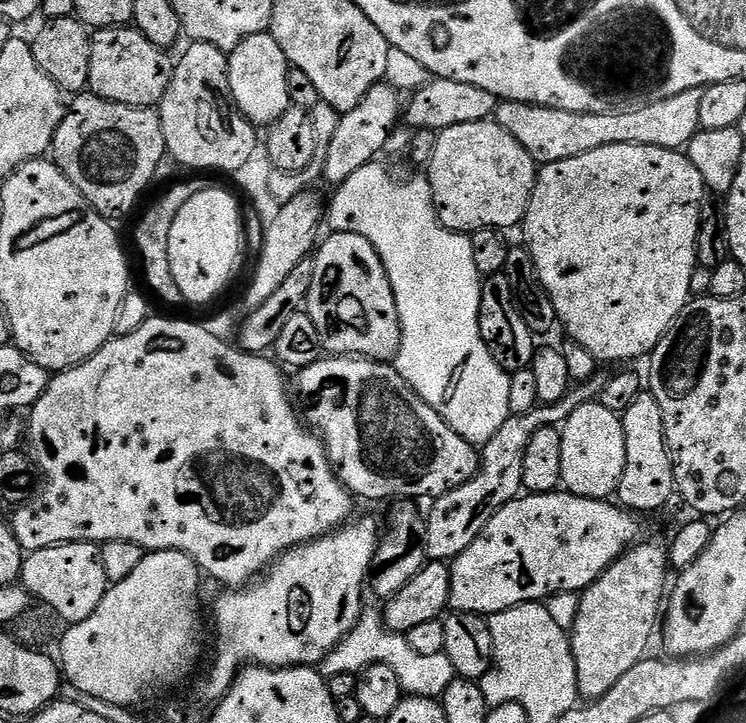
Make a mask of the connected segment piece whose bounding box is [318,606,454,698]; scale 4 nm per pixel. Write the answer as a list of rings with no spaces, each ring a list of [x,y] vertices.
[[[365,607],[360,613],[358,622],[330,654],[318,666],[321,676],[327,678],[334,674],[347,672],[361,673],[372,664],[385,664],[398,674],[398,682],[404,687],[409,696],[430,696],[439,698],[443,696],[446,686],[454,678],[450,658],[444,654],[418,654],[410,647],[407,635],[398,632],[389,632],[384,626],[384,617],[381,609]]]

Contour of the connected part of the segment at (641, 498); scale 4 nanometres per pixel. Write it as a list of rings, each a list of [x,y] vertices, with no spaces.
[[[641,390],[634,403],[622,413],[626,438],[626,466],[618,489],[619,503],[633,513],[656,512],[668,504],[676,492],[676,479],[672,459],[666,446],[666,434],[662,422],[662,406],[653,398],[651,391]]]

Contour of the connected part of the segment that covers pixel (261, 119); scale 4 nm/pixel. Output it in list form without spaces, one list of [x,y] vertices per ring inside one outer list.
[[[271,31],[259,32],[243,40],[228,53],[228,77],[232,91],[232,103],[253,126],[273,124],[290,106],[290,94],[286,90],[286,74],[290,65],[282,46]]]

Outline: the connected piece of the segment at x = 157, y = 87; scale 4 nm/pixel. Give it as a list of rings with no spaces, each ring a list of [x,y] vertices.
[[[135,26],[98,28],[91,33],[90,78],[91,95],[101,96],[135,108],[156,108],[170,86],[174,60],[165,49],[154,46]]]

